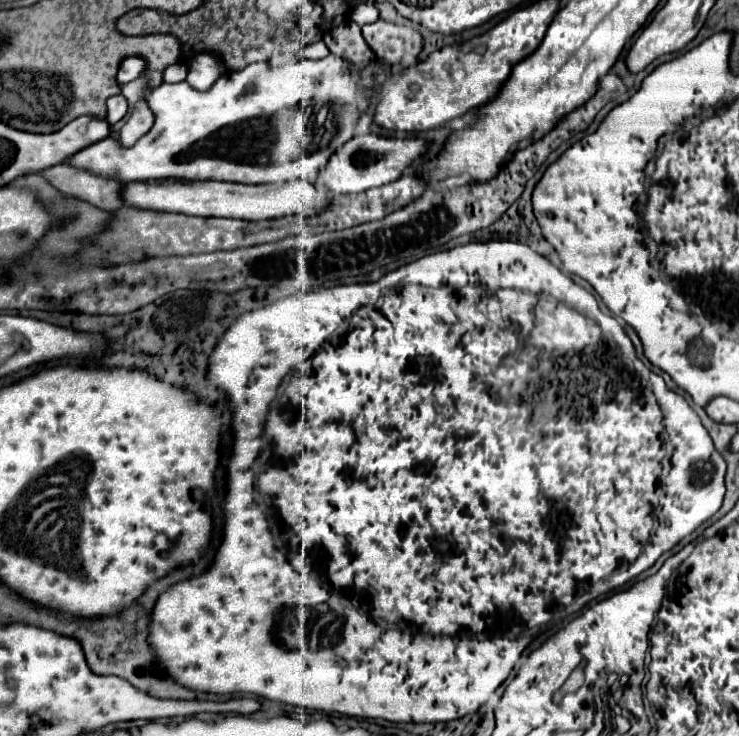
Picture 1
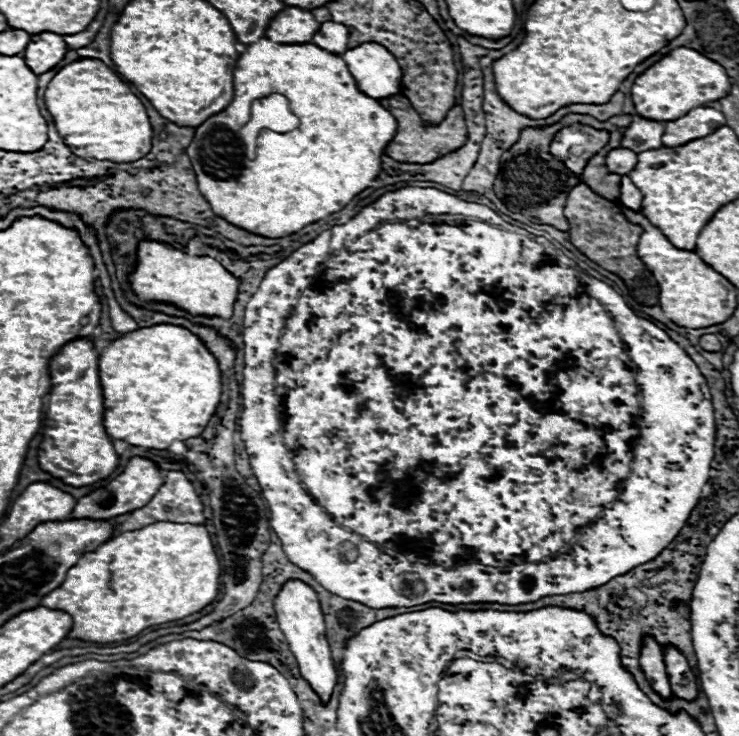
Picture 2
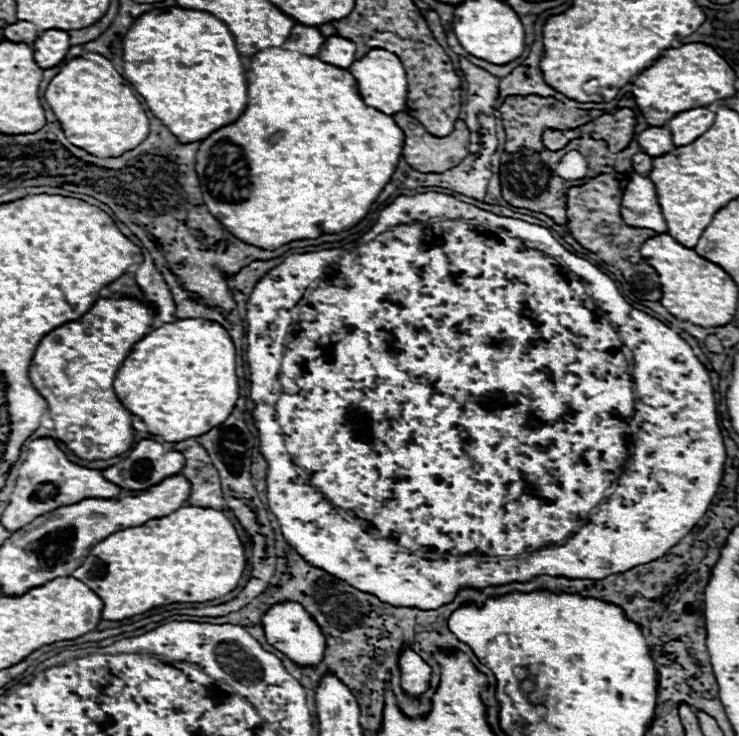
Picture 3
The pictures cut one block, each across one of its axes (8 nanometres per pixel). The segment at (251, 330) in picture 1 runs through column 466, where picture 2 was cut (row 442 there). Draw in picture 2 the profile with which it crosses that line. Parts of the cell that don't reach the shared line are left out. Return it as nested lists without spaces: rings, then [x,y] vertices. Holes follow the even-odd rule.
[[[406,186],[384,194],[370,206],[364,206],[350,222],[334,226],[332,230],[316,236],[312,242],[294,250],[286,260],[282,260],[278,266],[266,272],[264,280],[260,282],[260,288],[246,304],[248,308],[245,308],[243,321],[244,380],[241,383],[244,410],[241,412],[239,426],[245,450],[250,458],[250,466],[262,488],[262,496],[268,502],[270,526],[278,534],[282,548],[286,548],[288,560],[300,566],[302,570],[308,570],[316,582],[320,582],[324,588],[328,588],[332,594],[340,598],[356,600],[372,608],[418,606],[432,600],[446,604],[526,604],[536,602],[542,596],[562,596],[592,590],[596,586],[606,584],[614,576],[626,574],[628,570],[656,558],[656,554],[660,554],[660,550],[664,550],[668,542],[676,538],[676,534],[688,520],[690,512],[694,510],[696,502],[700,500],[700,492],[710,478],[716,424],[710,390],[698,366],[664,330],[660,330],[650,320],[636,316],[614,288],[610,288],[608,284],[600,284],[584,272],[578,272],[566,264],[556,262],[552,256],[546,254],[546,248],[542,244],[516,232],[524,230],[510,226],[488,206],[464,202],[436,188]],[[428,214],[464,214],[478,218],[480,222],[466,220],[464,224],[426,224],[416,220]],[[390,220],[406,221],[384,223]],[[280,334],[284,336],[280,338]],[[640,372],[642,388],[636,382],[636,374]],[[292,454],[296,466],[292,466]],[[296,472],[300,478],[296,478]],[[300,480],[304,486],[300,486]],[[580,530],[584,530],[584,534],[580,534]],[[362,536],[370,542],[366,542]],[[574,536],[580,538],[580,545],[574,544],[570,550],[562,550],[562,554],[558,554],[560,546],[568,546],[568,542]],[[386,540],[398,542],[398,546],[404,548],[404,552],[412,554],[410,558],[418,558],[418,562],[399,562],[383,552],[378,544],[373,543],[372,546],[372,542]],[[346,542],[352,542],[356,546],[352,558],[346,558]],[[458,547],[464,550],[457,550]],[[442,550],[446,550],[444,554],[452,556],[454,562],[476,562],[455,565],[448,569],[440,565],[424,564],[434,560],[442,562]],[[540,558],[547,560],[540,562]],[[516,560],[522,560],[524,563],[502,568],[490,566]],[[410,572],[413,573],[413,578],[410,578]]]

